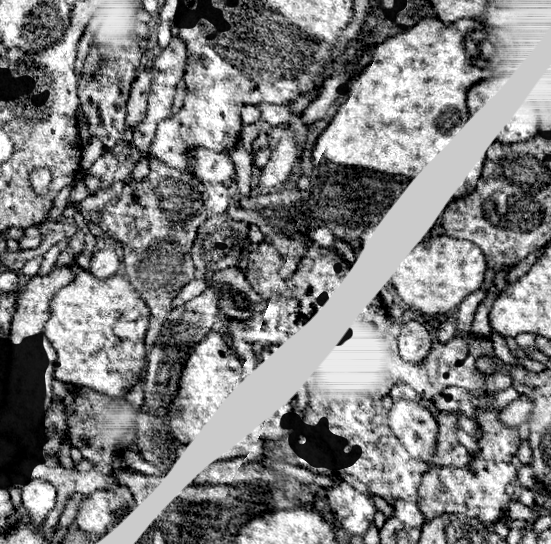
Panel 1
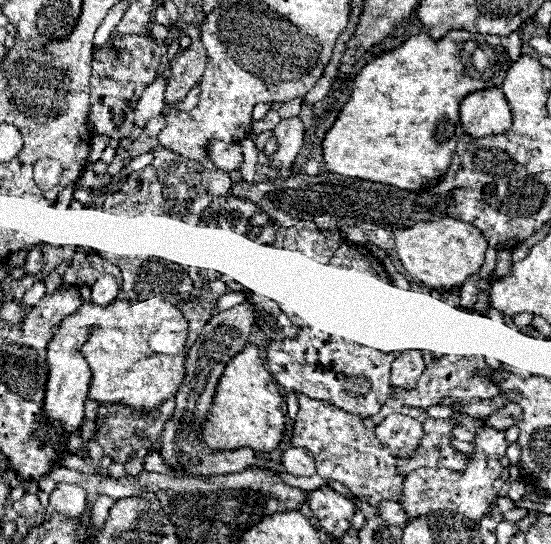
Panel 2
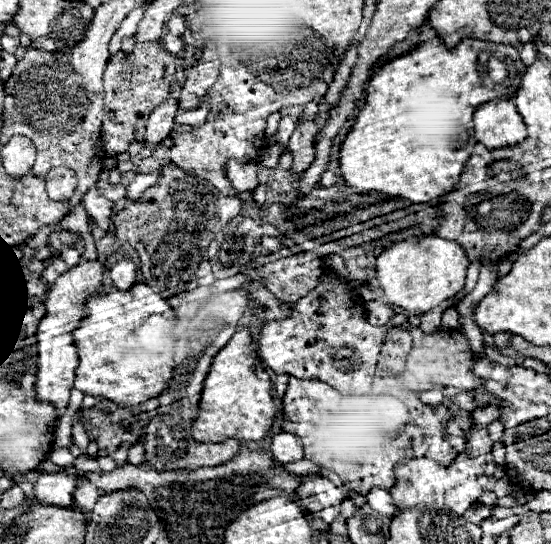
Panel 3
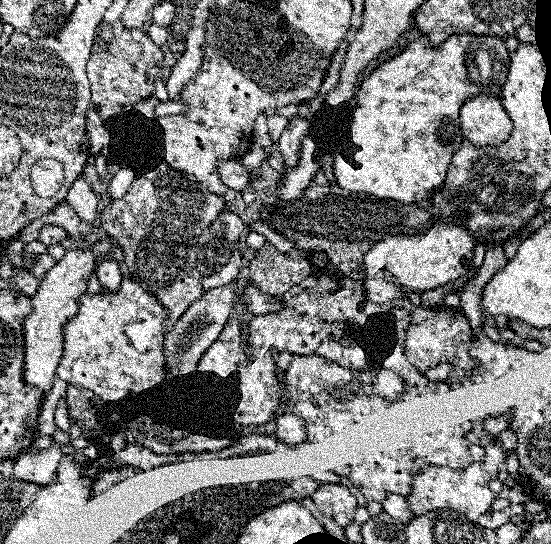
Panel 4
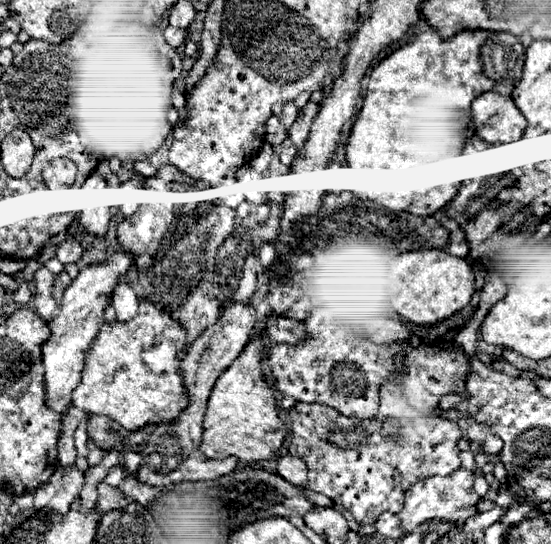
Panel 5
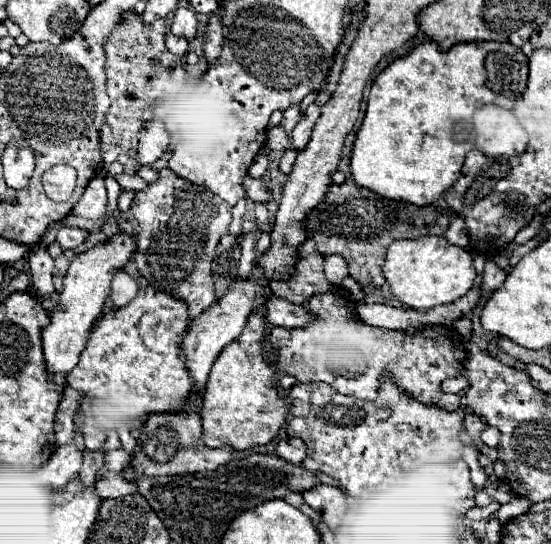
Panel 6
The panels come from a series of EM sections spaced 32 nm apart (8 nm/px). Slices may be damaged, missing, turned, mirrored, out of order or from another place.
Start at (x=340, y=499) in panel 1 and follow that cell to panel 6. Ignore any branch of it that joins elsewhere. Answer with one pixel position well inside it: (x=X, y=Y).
(x=331, y=503)

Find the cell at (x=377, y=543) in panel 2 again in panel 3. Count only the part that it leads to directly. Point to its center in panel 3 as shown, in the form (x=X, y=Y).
(x=368, y=531)

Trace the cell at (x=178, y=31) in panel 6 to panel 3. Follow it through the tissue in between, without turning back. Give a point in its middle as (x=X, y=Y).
(x=177, y=24)

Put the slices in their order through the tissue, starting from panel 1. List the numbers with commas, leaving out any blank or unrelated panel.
1, 2, 3, 4, 5, 6

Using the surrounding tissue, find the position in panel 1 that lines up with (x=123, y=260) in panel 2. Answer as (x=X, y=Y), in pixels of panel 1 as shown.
(x=125, y=240)

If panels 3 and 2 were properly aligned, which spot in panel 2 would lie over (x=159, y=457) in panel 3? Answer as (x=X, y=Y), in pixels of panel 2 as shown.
(x=173, y=464)

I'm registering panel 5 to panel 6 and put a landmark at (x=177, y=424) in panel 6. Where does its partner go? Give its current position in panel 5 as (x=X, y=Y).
(x=179, y=437)

